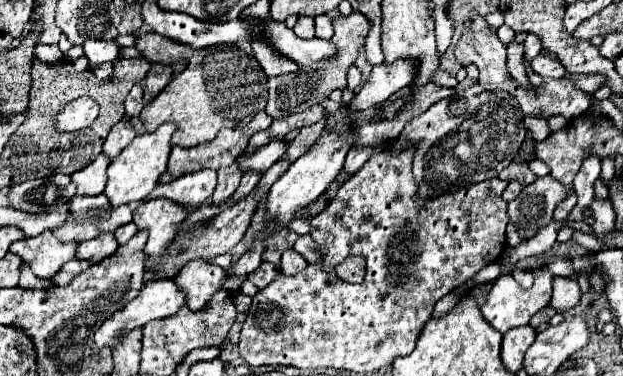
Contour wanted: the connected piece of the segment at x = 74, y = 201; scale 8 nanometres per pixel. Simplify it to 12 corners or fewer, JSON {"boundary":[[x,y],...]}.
{"boundary":[[106,195],[68,201],[58,241],[86,241],[132,221],[128,205]]}

